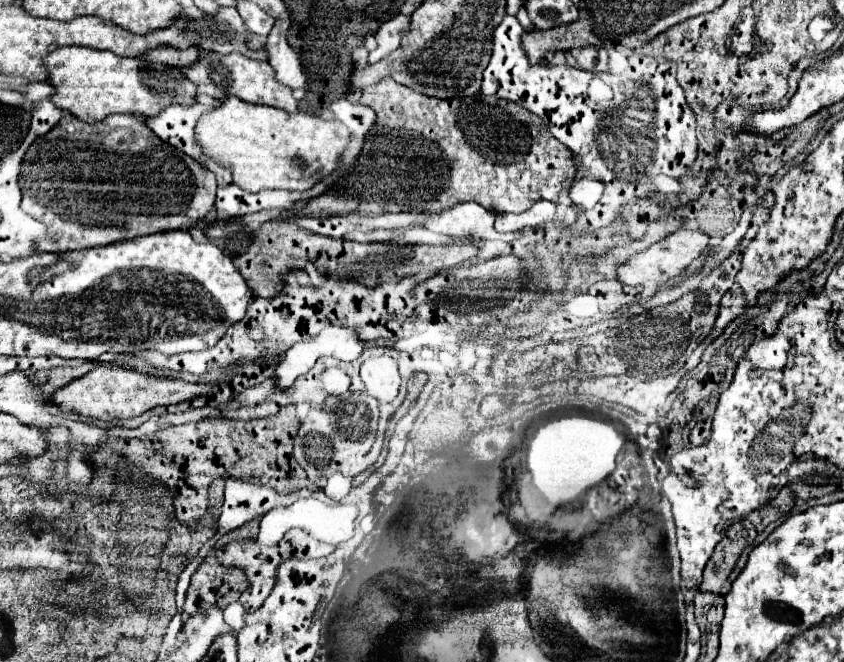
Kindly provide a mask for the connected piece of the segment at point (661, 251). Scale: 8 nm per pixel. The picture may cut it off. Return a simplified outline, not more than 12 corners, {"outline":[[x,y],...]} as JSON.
{"outline":[[698,230],[674,232],[618,268],[628,286],[676,278],[708,248]]}

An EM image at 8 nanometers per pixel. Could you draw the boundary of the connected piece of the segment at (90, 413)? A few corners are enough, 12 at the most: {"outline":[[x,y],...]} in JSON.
{"outline":[[96,366],[52,404],[92,420],[124,420],[214,386]]}

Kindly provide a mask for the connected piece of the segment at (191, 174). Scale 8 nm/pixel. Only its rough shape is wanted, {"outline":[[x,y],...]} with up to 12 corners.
{"outline":[[136,116],[26,152],[42,254],[188,230],[216,176]]}

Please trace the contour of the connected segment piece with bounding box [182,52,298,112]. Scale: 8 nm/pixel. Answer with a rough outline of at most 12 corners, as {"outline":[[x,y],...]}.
{"outline":[[202,52],[182,72],[200,94],[296,112],[266,62]]}

